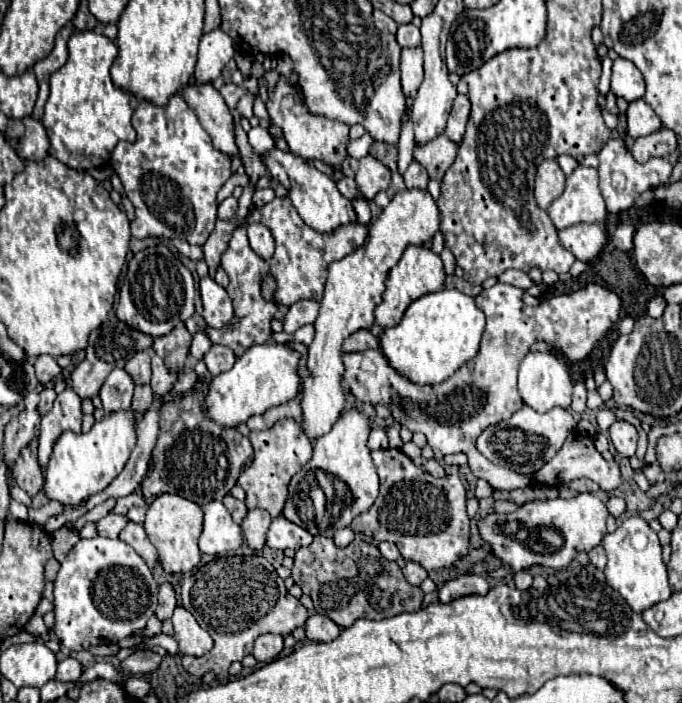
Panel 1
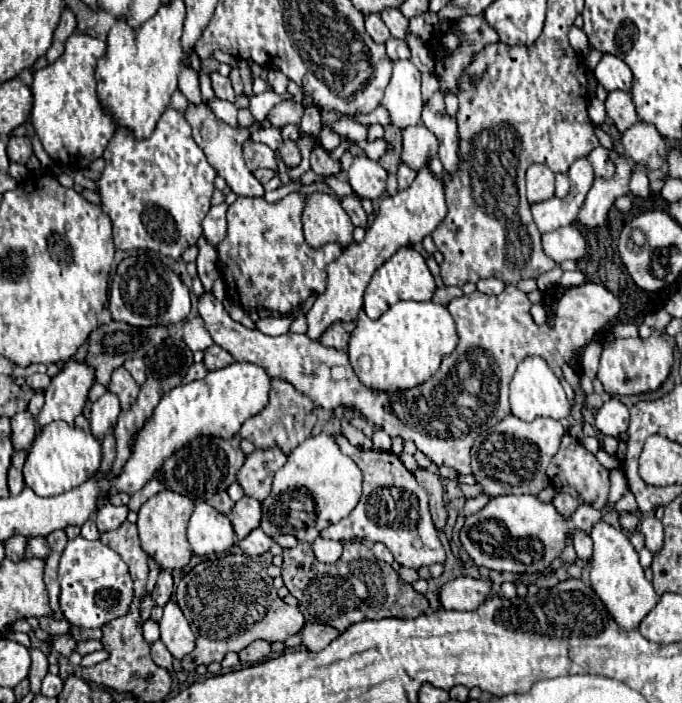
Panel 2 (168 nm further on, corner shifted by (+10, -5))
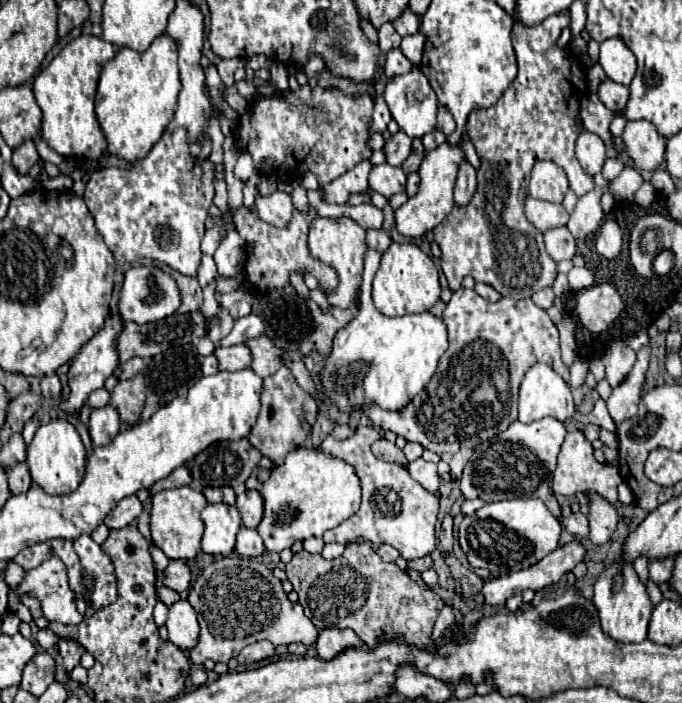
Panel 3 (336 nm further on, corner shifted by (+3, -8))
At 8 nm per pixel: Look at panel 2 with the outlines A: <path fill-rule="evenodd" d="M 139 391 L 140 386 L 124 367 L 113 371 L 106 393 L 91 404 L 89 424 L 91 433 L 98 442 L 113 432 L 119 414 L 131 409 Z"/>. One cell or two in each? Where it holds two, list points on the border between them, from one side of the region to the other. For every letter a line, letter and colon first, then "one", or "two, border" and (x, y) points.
A: two, border (106, 390), (109, 390), (119, 401), (119, 407), (122, 412)

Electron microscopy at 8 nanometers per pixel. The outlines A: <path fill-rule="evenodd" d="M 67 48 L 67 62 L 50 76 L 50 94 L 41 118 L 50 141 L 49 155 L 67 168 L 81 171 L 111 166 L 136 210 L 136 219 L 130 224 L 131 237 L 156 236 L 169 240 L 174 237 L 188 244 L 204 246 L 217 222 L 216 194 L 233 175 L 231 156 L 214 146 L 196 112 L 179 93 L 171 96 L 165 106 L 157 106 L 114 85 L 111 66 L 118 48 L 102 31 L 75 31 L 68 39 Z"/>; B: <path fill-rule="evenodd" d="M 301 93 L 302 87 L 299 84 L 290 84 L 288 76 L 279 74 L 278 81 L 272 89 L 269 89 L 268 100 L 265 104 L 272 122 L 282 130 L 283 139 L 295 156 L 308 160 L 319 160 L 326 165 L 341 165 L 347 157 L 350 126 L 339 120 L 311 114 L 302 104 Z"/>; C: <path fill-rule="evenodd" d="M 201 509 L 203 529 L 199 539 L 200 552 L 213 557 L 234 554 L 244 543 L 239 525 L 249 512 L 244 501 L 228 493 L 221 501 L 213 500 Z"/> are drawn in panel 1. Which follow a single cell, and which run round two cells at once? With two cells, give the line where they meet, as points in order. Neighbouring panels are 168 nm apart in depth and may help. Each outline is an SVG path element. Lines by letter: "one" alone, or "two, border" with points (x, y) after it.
A: two, border (139, 99), (130, 118), (135, 139), (133, 142), (119, 142), (111, 151), (109, 165)
B: one
C: two, border (221, 500), (231, 517), (238, 524)

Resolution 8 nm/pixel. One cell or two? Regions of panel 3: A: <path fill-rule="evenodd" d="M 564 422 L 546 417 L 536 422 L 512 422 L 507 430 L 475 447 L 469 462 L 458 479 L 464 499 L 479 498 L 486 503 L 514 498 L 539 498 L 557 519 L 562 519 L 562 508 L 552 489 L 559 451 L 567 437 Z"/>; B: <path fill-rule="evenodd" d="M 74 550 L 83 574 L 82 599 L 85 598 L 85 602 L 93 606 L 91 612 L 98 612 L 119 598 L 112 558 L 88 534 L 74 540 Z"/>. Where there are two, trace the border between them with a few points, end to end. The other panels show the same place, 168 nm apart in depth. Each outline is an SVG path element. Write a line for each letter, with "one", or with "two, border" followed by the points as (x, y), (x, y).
A: one
B: one

